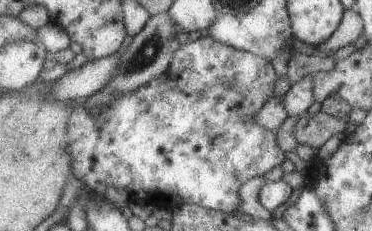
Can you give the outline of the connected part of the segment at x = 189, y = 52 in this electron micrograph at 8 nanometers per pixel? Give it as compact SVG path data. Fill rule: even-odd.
M194 35L190 42L179 46L166 71L133 92L115 95L99 112L87 108L84 101L76 101L66 139L72 172L113 204L127 205L142 199L171 210L182 204L198 204L232 214L240 209L239 189L244 183L250 178L264 176L285 159L277 134L254 119L275 95L278 77L269 59L226 45L212 36Z

